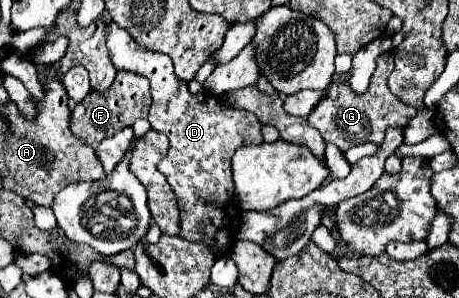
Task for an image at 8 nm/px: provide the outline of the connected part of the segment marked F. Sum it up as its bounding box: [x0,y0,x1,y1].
[71,71,151,145]

